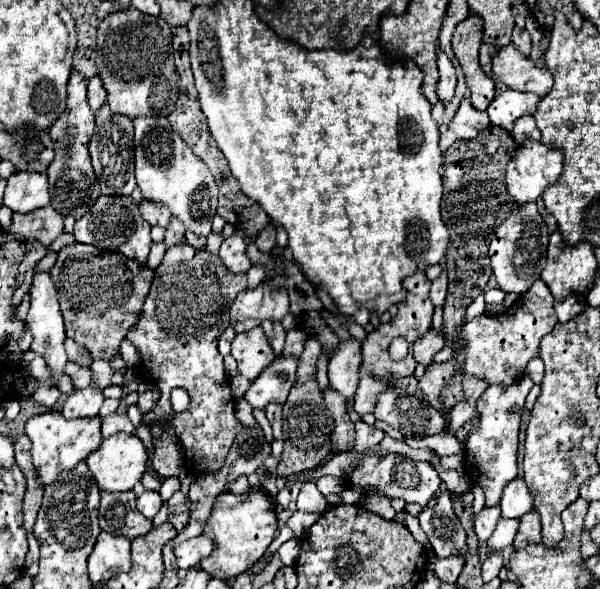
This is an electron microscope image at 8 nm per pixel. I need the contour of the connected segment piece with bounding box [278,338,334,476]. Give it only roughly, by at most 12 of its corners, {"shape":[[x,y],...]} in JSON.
{"shape":[[308,338],[284,402],[278,476],[330,452],[334,418],[316,382],[322,344]]}

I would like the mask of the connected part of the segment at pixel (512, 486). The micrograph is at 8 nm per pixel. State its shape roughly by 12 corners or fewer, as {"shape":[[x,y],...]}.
{"shape":[[522,478],[506,484],[502,518],[520,518],[534,506]]}

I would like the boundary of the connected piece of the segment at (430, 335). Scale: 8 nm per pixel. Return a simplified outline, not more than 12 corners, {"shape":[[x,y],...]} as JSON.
{"shape":[[430,328],[414,342],[414,358],[422,366],[444,348],[444,334]]}

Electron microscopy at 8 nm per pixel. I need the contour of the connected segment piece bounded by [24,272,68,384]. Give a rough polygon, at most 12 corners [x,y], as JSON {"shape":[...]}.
{"shape":[[50,272],[30,288],[30,351],[64,374],[64,320]]}

